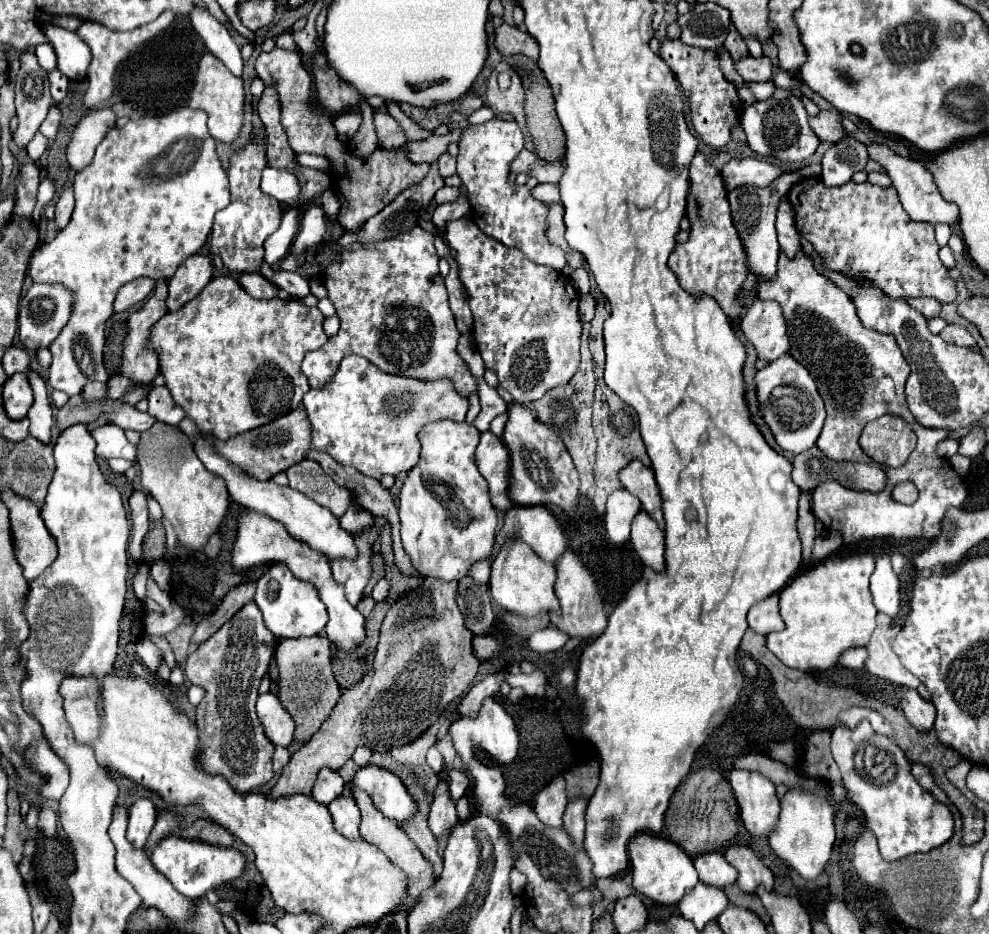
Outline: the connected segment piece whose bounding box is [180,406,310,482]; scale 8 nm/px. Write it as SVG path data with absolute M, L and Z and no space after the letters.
M298 406L294 412L266 424L266 426L260 426L260 428L254 428L254 430L248 430L248 432L242 432L240 436L234 436L230 440L218 440L216 436L208 436L208 434L202 434L194 428L194 424L184 418L180 422L180 430L192 440L196 442L198 436L204 436L204 438L210 438L212 444L214 444L214 450L226 458L228 462L236 464L238 468L242 468L244 472L248 472L250 476L254 476L256 480L270 480L272 476L276 476L278 472L284 472L286 468L290 468L292 464L296 464L298 460L302 460L306 456L306 452L310 450L310 422L308 422L308 416L306 416L306 410L302 406Z

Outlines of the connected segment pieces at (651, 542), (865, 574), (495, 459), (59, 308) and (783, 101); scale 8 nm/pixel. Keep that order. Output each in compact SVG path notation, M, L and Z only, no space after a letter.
M642 510L632 524L632 546L644 566L654 572L664 572L664 532Z
M858 554L846 560L826 560L810 572L798 576L780 592L780 616L786 622L782 632L766 636L768 648L790 668L814 672L836 664L846 648L866 646L876 628L876 608L870 596L870 576L874 558Z
M492 432L480 434L480 446L476 450L476 466L488 482L490 500L498 510L510 510L514 502L508 498L508 450L500 438Z
M32 284L22 298L18 312L18 338L22 346L30 352L48 348L50 342L66 326L66 320L70 318L70 306L72 306L72 296L64 288L52 284Z
M778 88L772 98L746 106L740 120L750 148L758 156L774 158L780 164L804 164L820 144L820 140L814 136L812 128L808 126L808 114L802 102L794 94L782 88Z

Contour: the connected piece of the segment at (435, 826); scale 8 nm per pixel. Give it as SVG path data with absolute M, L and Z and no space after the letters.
M446 770L440 772L440 786L434 792L434 802L430 806L430 816L428 816L428 828L436 838L448 836L454 826L458 824L454 802L450 796L446 796Z

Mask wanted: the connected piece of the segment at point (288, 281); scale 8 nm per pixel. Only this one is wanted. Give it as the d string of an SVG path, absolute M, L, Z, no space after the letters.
M262 264L262 274L266 278L270 278L270 282L280 284L282 290L286 290L286 294L290 294L290 298L304 298L310 294L310 286L308 280L298 274L298 272L274 272L268 268L268 264Z

